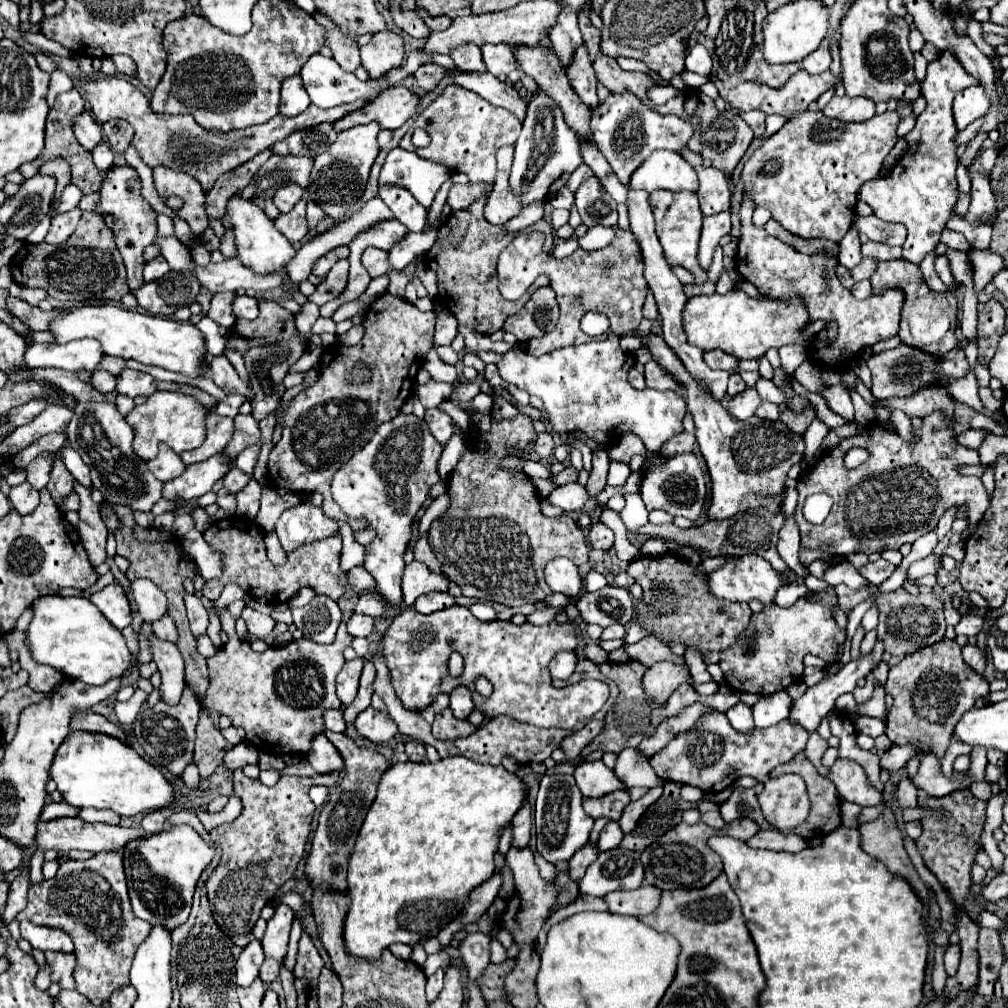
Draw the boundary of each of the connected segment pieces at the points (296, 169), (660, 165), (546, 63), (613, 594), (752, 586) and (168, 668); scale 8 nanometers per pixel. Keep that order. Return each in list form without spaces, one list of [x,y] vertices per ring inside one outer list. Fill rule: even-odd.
[[[272,155],[262,165],[262,169],[254,175],[252,183],[242,191],[242,195],[250,197],[258,205],[262,205],[280,187],[286,187],[290,183],[296,183],[302,189],[306,189],[310,185],[312,165],[314,165],[312,157],[294,157],[294,155],[280,157],[280,155]]]
[[[654,151],[654,155],[634,171],[630,187],[644,189],[648,193],[654,189],[698,191],[698,175],[680,155],[674,155],[672,151]]]
[[[516,45],[512,49],[514,49],[514,53],[516,53],[518,61],[520,61],[522,71],[526,75],[530,75],[532,79],[536,79],[536,83],[546,91],[546,95],[550,95],[556,101],[556,105],[562,109],[564,119],[570,125],[570,129],[574,129],[578,137],[588,139],[590,137],[590,131],[588,131],[590,129],[590,111],[586,111],[586,107],[582,107],[582,101],[574,95],[574,89],[570,87],[566,75],[562,75],[562,69],[558,67],[558,61],[554,59],[554,53],[550,51],[550,47],[542,47],[542,45],[538,45],[538,47]]]
[[[612,585],[594,593],[586,593],[576,603],[576,607],[586,623],[596,623],[600,627],[608,627],[614,623],[628,625],[636,617],[630,591]]]
[[[746,553],[730,563],[724,563],[720,569],[712,571],[708,577],[708,589],[714,597],[726,599],[726,601],[750,601],[750,599],[760,599],[764,605],[772,605],[774,603],[774,595],[776,589],[780,587],[780,575],[772,569],[772,565],[762,559],[756,557],[752,553]]]
[[[152,635],[152,655],[162,675],[162,683],[158,687],[160,701],[164,701],[166,705],[176,705],[182,697],[182,691],[186,689],[182,655],[174,643],[154,639],[154,635]]]

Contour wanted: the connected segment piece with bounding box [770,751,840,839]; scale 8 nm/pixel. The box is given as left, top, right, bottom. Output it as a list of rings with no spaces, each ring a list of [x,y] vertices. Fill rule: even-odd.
[[[798,753],[794,759],[790,759],[784,765],[778,765],[770,777],[780,777],[786,773],[796,773],[806,781],[810,803],[812,803],[812,813],[808,819],[794,829],[794,833],[802,835],[804,839],[822,839],[830,831],[834,831],[840,825],[840,801],[836,787],[830,779],[820,777],[816,767],[808,761],[808,757]]]

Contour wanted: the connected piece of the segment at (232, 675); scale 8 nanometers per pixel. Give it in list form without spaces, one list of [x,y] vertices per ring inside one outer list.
[[[224,609],[220,613],[222,629],[228,635],[228,645],[224,645],[214,657],[208,659],[210,671],[210,687],[204,699],[204,707],[212,713],[228,715],[234,727],[242,727],[246,731],[246,741],[254,747],[270,753],[270,755],[304,755],[310,749],[310,739],[322,731],[322,709],[340,709],[341,701],[336,694],[336,677],[344,665],[342,645],[350,645],[348,633],[336,633],[336,641],[330,645],[318,645],[310,639],[290,641],[284,647],[268,647],[264,653],[254,653],[250,645],[238,639],[234,629],[234,617]]]

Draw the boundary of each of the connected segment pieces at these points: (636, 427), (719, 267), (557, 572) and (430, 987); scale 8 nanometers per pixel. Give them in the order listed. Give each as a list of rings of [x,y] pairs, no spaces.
[[[608,333],[604,341],[564,347],[540,357],[526,351],[508,351],[496,363],[500,377],[544,401],[544,413],[554,431],[582,429],[598,443],[614,445],[622,433],[636,433],[648,451],[660,447],[682,431],[686,403],[680,393],[634,389],[628,383],[628,355],[618,345],[618,335]]]
[[[716,247],[710,269],[707,271],[708,279],[717,282],[723,272],[723,251],[722,247]]]
[[[556,557],[552,559],[546,569],[546,583],[550,585],[552,591],[562,593],[566,597],[578,595],[580,591],[580,573],[578,567],[574,563],[570,563],[570,559],[566,557]]]
[[[438,969],[438,971],[428,979],[428,983],[426,983],[426,1001],[428,1001],[428,1003],[432,1003],[432,1001],[438,997],[438,993],[442,991],[442,977],[444,977],[444,971]]]

